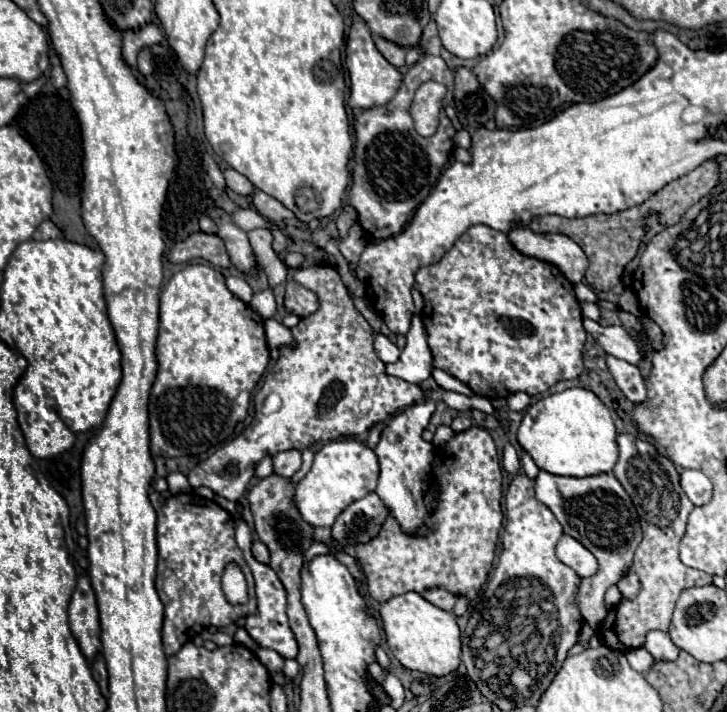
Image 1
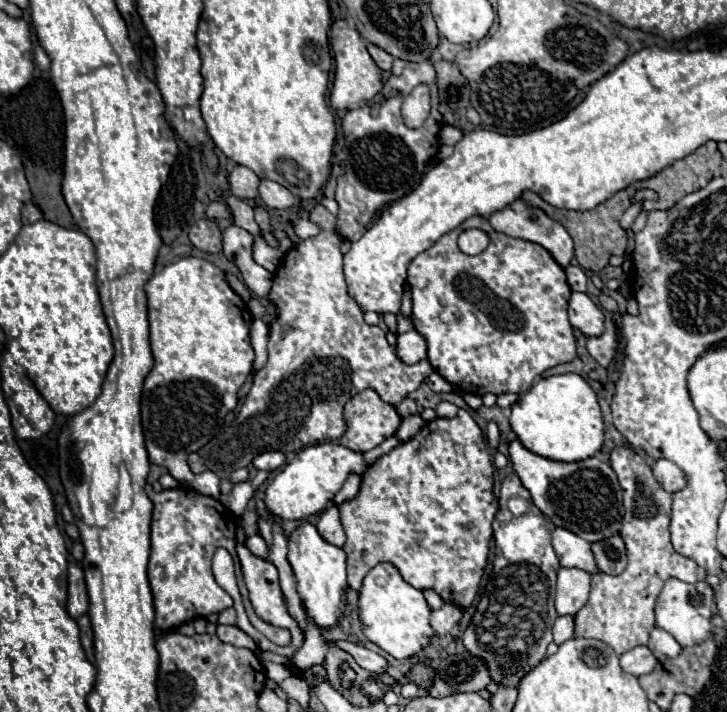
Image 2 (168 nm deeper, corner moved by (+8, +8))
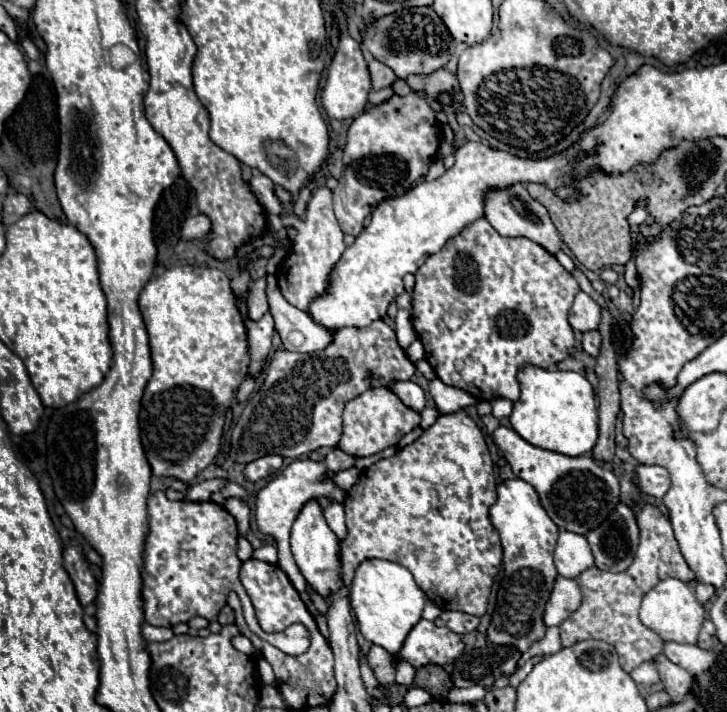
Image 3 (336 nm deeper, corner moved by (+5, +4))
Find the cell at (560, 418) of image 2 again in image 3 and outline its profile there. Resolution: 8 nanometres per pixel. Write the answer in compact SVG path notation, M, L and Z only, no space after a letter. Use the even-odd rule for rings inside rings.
M526 366L520 370L518 382L522 394L518 402L514 402L510 424L526 442L564 456L584 456L592 452L598 440L596 396L582 374Z

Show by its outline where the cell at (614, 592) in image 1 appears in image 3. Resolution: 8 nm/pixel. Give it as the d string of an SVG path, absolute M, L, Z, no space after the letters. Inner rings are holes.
M560 530L554 550L554 564L558 574L564 578L576 578L580 572L592 568L594 558L586 538L568 530Z

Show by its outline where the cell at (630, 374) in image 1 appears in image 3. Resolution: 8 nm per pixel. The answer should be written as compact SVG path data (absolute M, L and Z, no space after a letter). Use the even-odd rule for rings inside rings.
M592 330L592 332L586 332L584 338L582 338L582 346L584 350L590 354L590 356L598 356L600 354L600 342L602 342L602 336L598 330Z

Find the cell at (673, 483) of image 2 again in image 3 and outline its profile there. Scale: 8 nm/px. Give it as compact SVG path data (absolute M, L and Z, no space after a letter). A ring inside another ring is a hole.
M638 466L636 482L642 492L646 492L648 496L654 496L654 498L662 498L668 492L668 488L672 486L668 470L662 466Z

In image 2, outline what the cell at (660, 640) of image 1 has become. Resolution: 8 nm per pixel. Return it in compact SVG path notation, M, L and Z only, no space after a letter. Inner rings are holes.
M655 628L651 632L651 638L649 638L649 650L655 654L655 656L667 656L667 658L675 658L683 652L683 646L665 630L661 628Z

